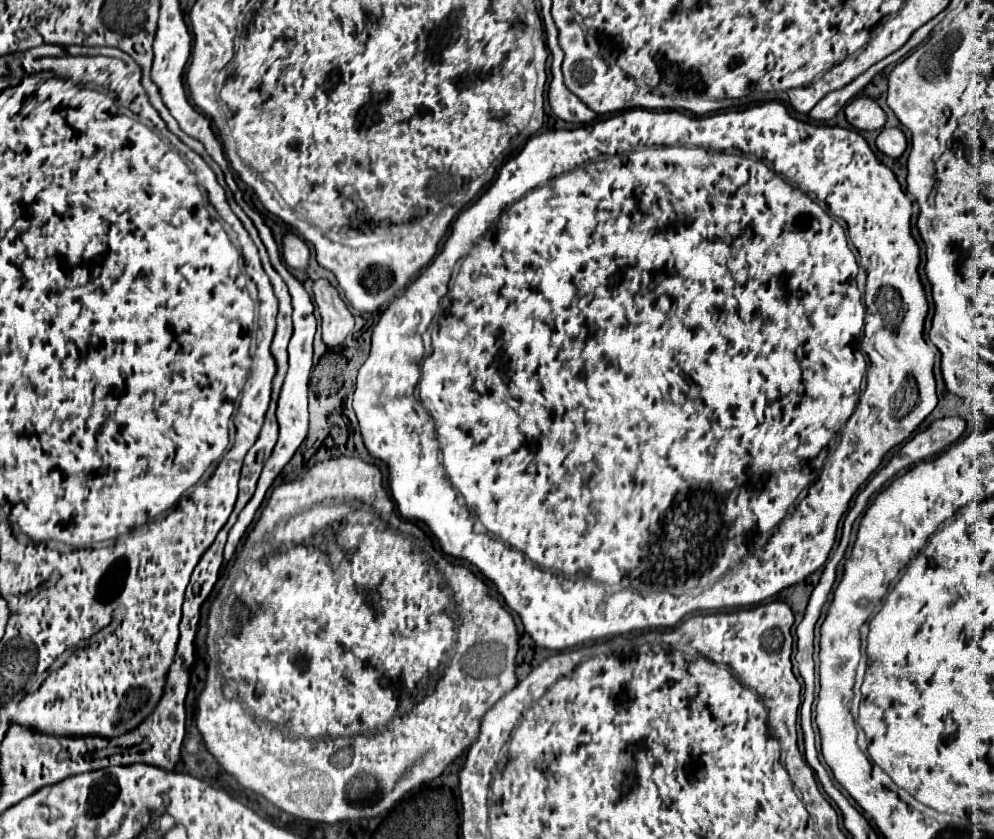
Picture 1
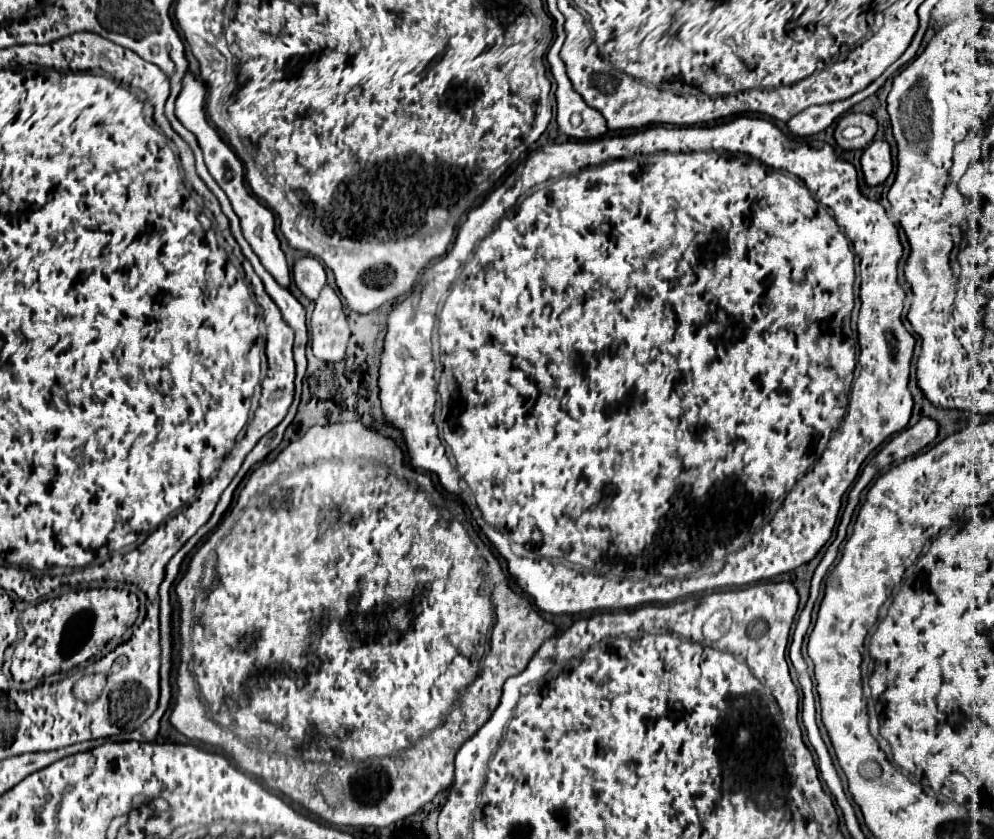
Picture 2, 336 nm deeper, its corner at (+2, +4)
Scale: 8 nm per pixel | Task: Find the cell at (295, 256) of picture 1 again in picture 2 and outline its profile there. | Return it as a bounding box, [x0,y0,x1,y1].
[293,256,325,300]

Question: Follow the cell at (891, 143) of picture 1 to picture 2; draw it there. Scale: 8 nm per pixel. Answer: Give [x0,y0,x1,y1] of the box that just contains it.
[861,140,893,186]

